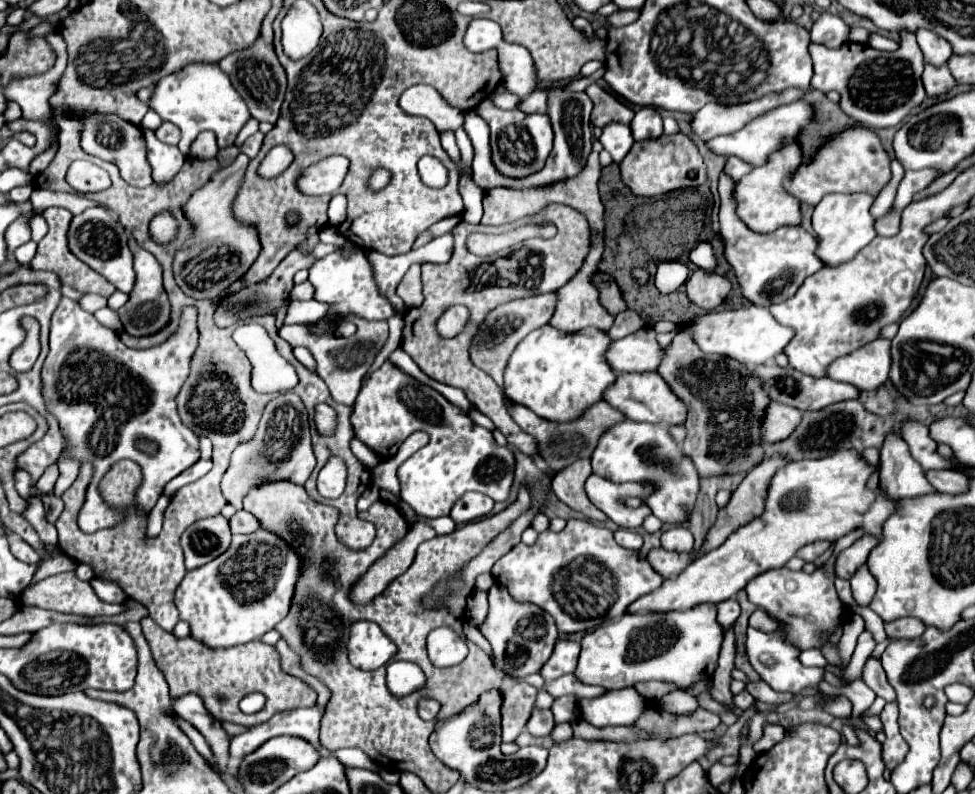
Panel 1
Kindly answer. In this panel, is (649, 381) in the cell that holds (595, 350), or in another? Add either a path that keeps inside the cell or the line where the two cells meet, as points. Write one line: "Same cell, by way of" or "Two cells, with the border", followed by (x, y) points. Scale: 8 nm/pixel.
Two cells, with the border (604, 401), (604, 393), (606, 392), (606, 389), (609, 388), (609, 386), (611, 386), (611, 384), (615, 383), (615, 380), (618, 378), (618, 373)

